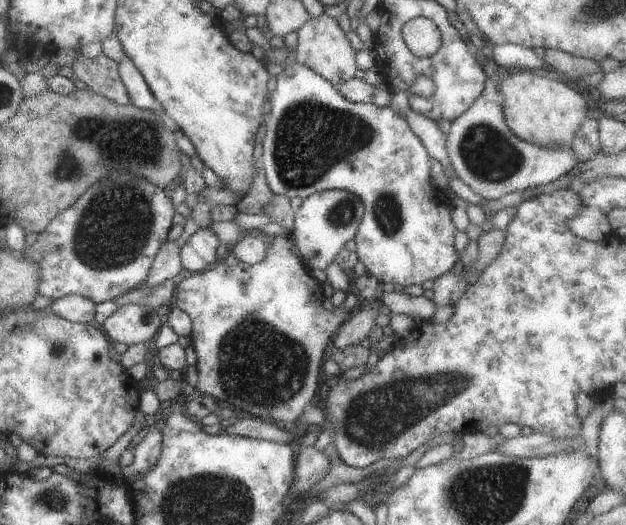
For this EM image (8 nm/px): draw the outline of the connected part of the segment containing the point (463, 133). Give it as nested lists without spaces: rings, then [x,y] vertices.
[[[488,75],[481,94],[450,122],[445,136],[445,154],[456,178],[485,200],[496,200],[511,192],[551,182],[584,162],[575,158],[571,148],[546,149],[516,137],[503,120],[501,96]]]

